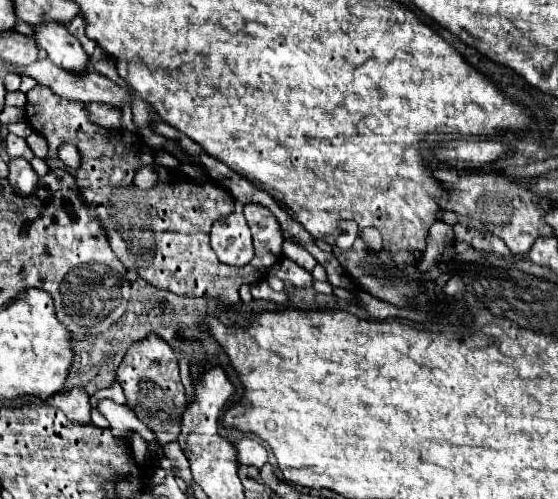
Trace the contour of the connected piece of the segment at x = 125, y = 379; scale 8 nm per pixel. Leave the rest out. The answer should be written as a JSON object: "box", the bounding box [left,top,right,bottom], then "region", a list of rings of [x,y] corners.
{"box":[116,334,186,446],"region":[[[150,334],[148,338],[132,344],[118,368],[116,374],[124,396],[126,406],[138,412],[142,406],[142,422],[156,434],[160,446],[174,442],[180,434],[180,420],[186,410],[186,394],[178,376],[178,358],[176,352],[158,336]]]}

